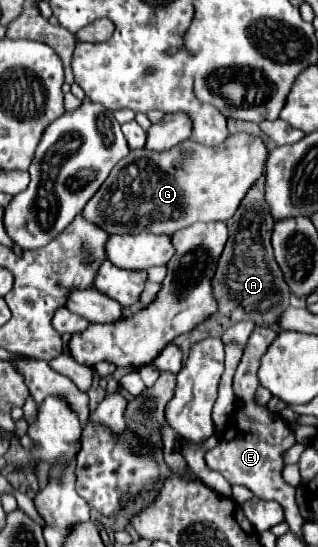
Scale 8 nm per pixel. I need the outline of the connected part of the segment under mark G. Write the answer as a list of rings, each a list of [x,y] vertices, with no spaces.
[[[235,133],[227,137],[227,141],[219,147],[205,147],[193,143],[191,139],[173,147],[165,153],[155,153],[147,149],[131,151],[117,167],[109,173],[101,189],[89,199],[83,209],[85,221],[105,229],[109,235],[113,233],[165,233],[173,235],[179,229],[185,229],[197,221],[227,221],[237,211],[241,199],[249,191],[249,187],[261,177],[263,165],[267,161],[267,147],[261,139],[249,133]]]

